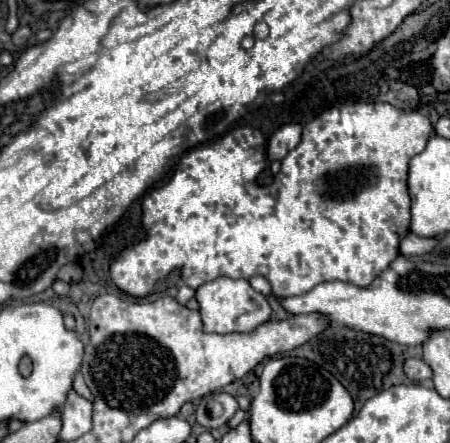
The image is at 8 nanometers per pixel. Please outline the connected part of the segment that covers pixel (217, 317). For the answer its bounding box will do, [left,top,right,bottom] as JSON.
[196,276,270,332]

